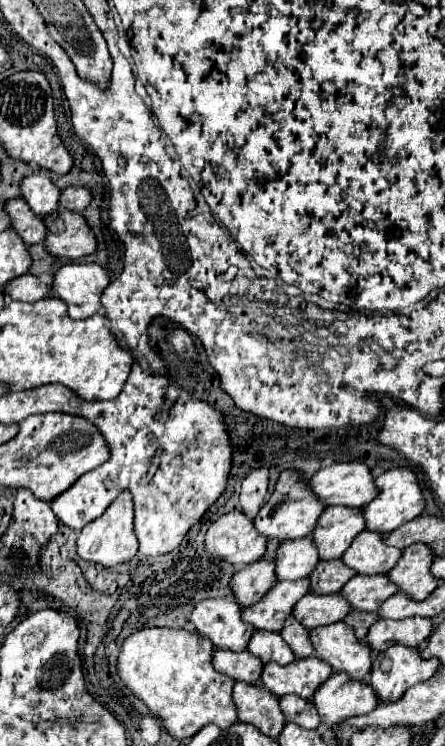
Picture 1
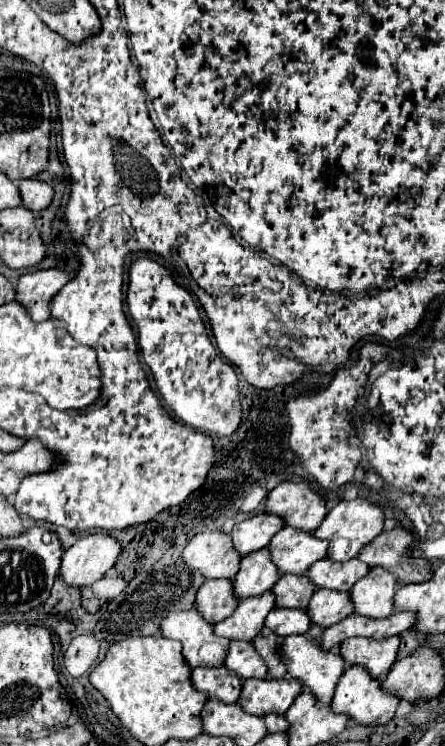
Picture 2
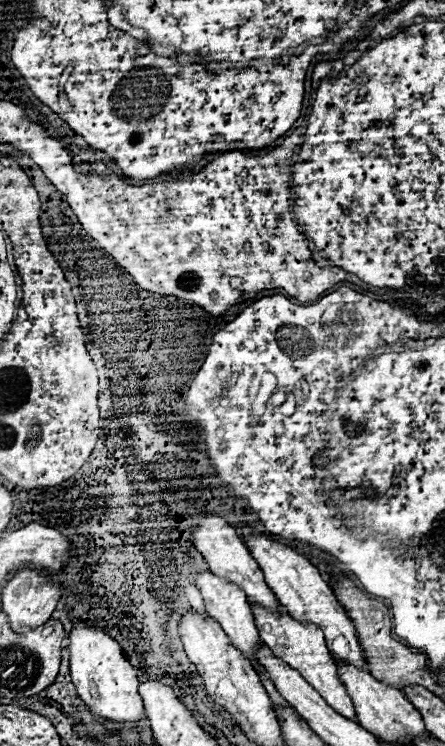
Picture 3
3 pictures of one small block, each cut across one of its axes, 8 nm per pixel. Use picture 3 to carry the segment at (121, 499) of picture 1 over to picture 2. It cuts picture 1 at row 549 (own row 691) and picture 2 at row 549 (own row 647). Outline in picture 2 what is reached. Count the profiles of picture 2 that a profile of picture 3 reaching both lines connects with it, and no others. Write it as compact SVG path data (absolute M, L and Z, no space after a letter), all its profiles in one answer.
M110 534L84 536L64 552L58 576L74 588L92 586L116 564L118 554L120 546Z

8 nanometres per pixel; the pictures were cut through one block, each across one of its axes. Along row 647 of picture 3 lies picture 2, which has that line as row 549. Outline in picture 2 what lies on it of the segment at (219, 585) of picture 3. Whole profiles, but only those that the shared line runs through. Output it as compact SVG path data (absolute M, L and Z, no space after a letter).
M258 514L252 518L246 518L242 522L236 522L230 536L234 542L234 550L238 550L240 556L246 556L254 550L266 548L270 538L284 526L282 518L270 516L270 514Z

